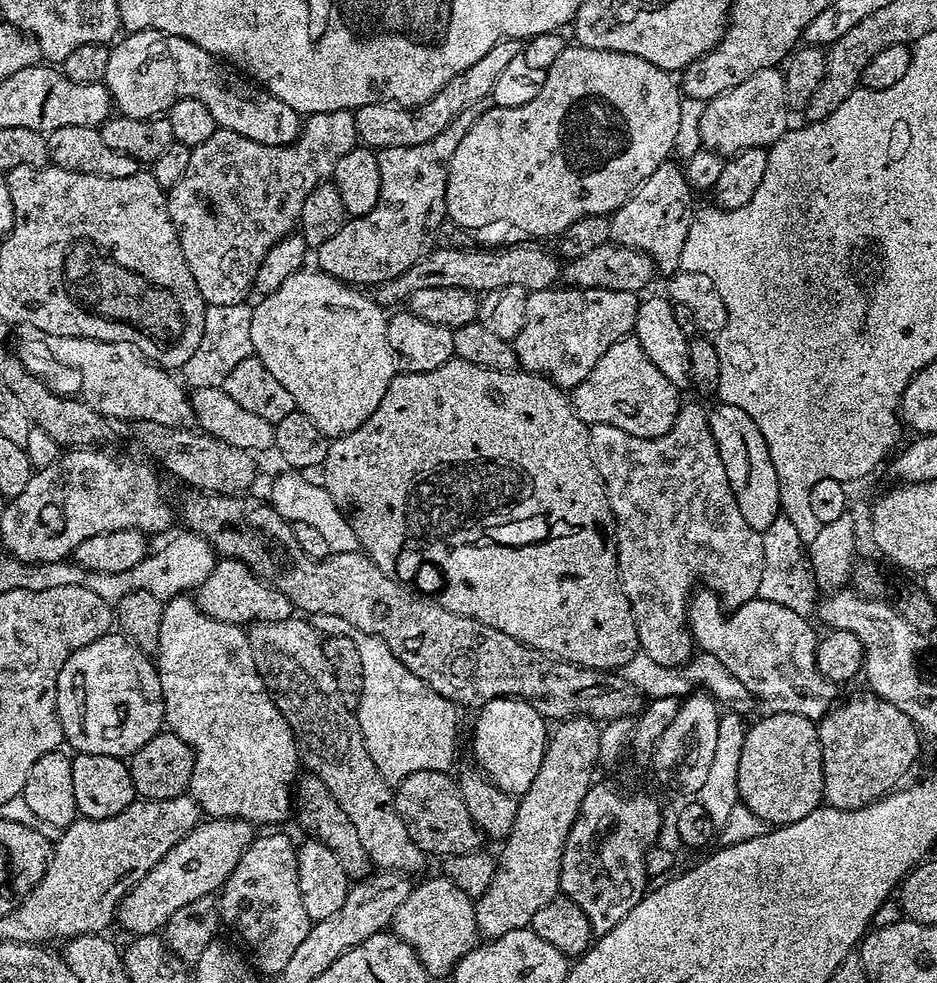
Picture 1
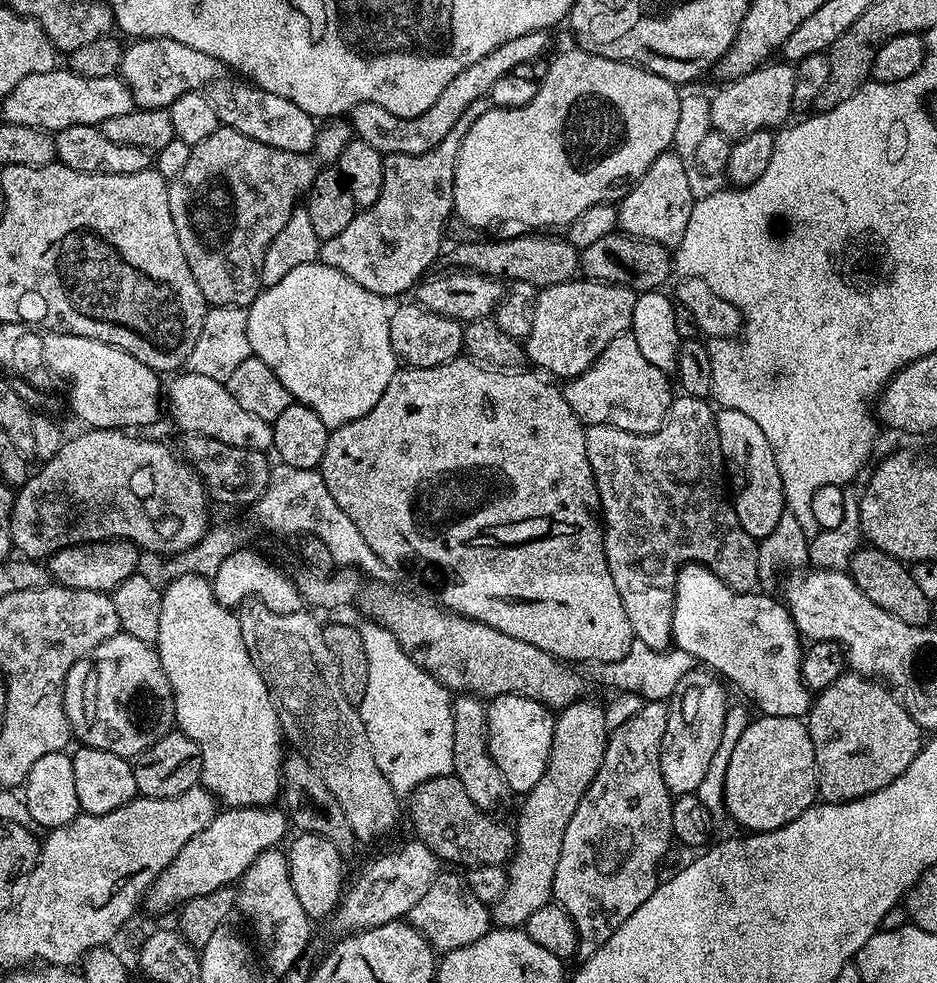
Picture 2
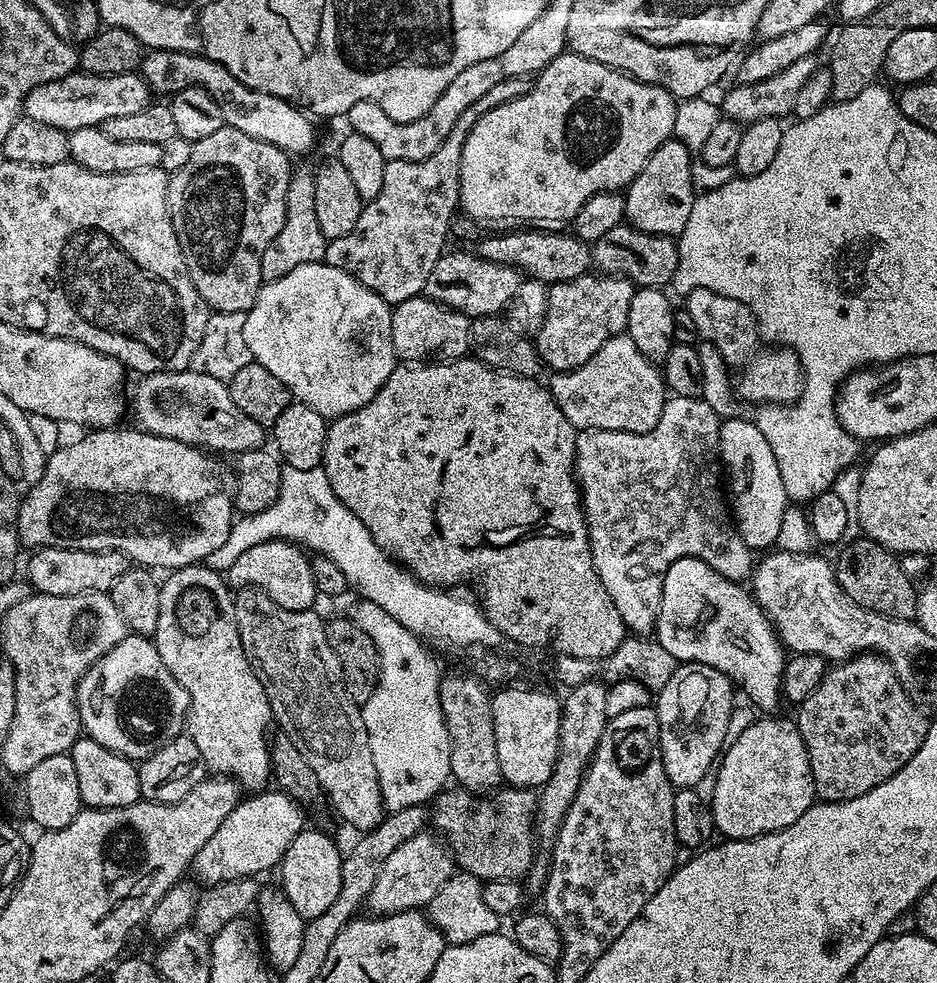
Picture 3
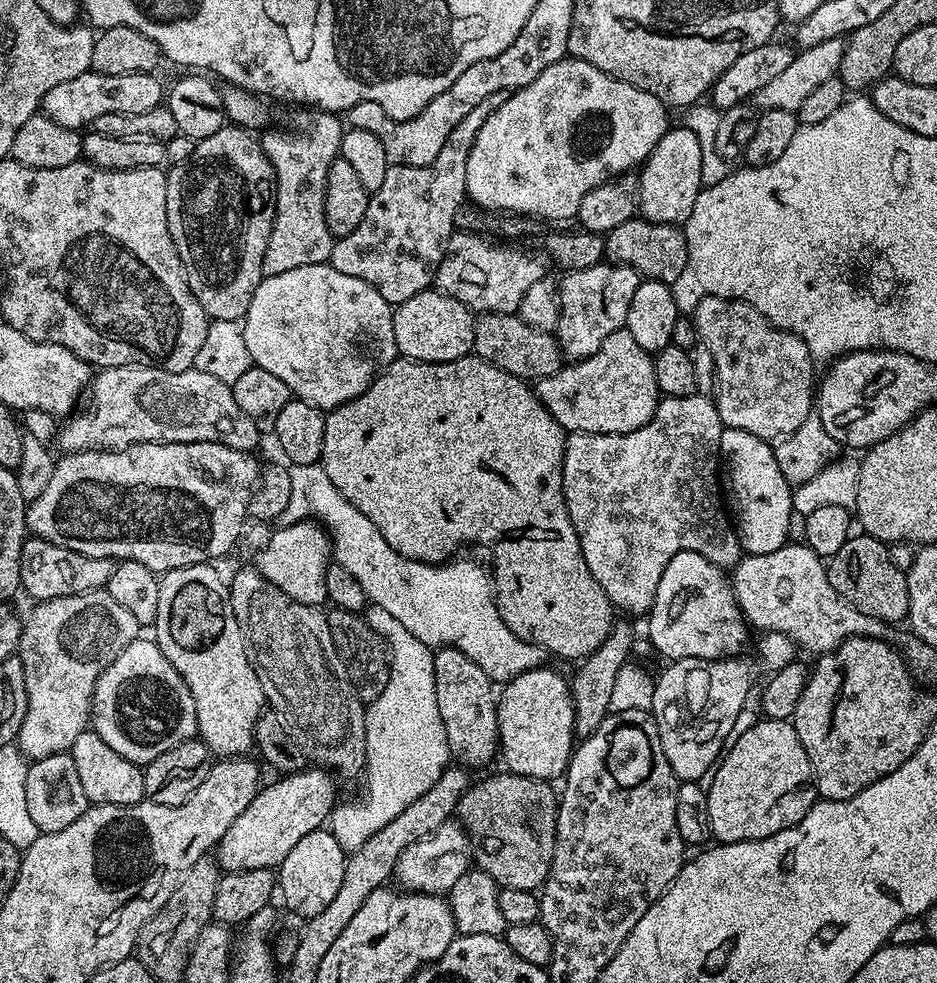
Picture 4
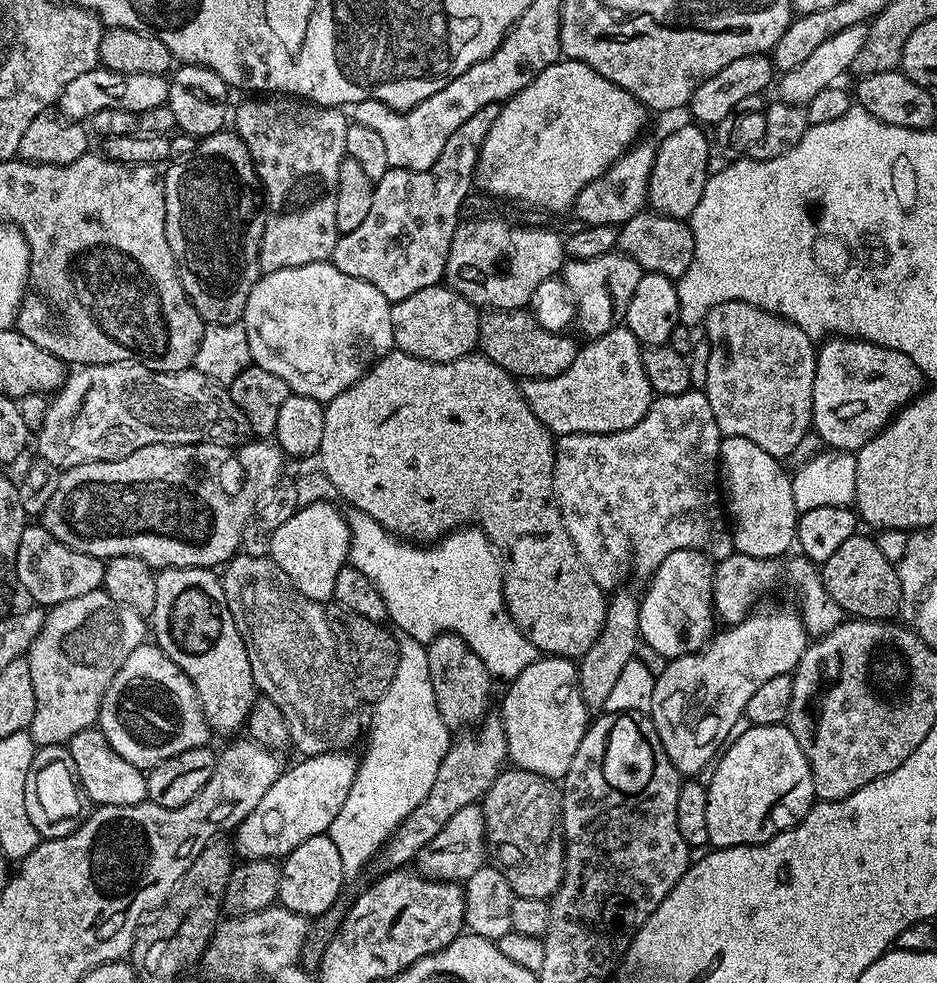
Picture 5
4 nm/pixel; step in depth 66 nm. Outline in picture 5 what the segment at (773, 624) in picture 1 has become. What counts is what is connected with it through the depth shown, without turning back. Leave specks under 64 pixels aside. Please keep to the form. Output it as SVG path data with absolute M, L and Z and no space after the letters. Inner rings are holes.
M674 550L666 562L647 581L648 589L640 600L640 639L658 655L676 660L691 652L698 652L714 635L712 616L712 578L714 564L702 552Z

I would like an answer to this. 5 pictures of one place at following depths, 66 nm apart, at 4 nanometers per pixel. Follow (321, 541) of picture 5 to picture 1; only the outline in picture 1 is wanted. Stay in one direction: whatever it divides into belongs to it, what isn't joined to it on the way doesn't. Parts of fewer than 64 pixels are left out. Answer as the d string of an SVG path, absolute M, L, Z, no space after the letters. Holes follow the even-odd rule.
M217 559L210 578L206 578L206 582L202 582L195 589L194 599L206 615L227 624L251 626L257 620L282 622L293 619L294 616L292 603L290 598L286 598L286 594L255 576L247 566L237 560Z

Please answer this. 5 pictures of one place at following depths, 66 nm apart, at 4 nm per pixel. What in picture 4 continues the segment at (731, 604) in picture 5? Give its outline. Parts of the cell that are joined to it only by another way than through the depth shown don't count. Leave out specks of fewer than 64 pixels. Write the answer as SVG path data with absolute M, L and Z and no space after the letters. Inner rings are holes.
M789 542L783 544L778 550L770 550L770 554L754 554L753 556L741 555L739 562L730 572L732 593L736 595L736 601L741 614L753 629L760 628L764 632L777 632L786 638L790 638L797 649L804 648L811 654L823 654L832 652L839 644L846 642L852 636L887 637L890 632L889 625L878 618L870 618L854 606L850 606L830 586L828 570L825 561L817 554L809 544L803 542Z

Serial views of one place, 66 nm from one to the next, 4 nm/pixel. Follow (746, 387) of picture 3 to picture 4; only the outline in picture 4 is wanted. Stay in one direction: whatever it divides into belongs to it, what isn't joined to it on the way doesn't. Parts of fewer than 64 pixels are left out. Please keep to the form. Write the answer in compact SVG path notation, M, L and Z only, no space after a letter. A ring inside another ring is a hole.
M704 296L691 309L699 343L716 363L714 403L724 428L746 430L769 442L792 436L814 412L814 361L806 342L775 328L747 300Z

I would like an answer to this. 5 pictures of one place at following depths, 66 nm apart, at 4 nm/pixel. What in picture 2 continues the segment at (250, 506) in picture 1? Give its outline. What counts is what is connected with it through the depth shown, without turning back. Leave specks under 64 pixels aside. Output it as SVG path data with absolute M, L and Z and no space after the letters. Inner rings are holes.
M300 570L294 579L305 605L313 609L346 606L350 602L355 604L367 619L390 630L404 653L418 662L418 666L429 672L449 693L481 698L514 694L540 700L553 710L570 706L585 695L586 681L579 671L549 652L530 646L530 642L518 642L518 638L510 638L510 634L502 634L502 630L494 630L476 620L413 600L384 588L381 583L366 582L359 571L336 570L331 576L316 576L310 571Z

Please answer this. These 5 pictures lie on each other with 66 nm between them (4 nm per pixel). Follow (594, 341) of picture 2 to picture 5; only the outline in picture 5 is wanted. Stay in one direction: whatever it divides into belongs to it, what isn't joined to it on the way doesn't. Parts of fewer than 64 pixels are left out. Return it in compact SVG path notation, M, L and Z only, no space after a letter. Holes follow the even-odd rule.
M619 250L602 254L598 258L585 260L569 259L562 269L562 279L570 290L576 303L575 323L585 332L585 337L595 338L606 334L610 329L617 327L626 314L626 306L630 306L630 298L638 282L642 270L638 262Z

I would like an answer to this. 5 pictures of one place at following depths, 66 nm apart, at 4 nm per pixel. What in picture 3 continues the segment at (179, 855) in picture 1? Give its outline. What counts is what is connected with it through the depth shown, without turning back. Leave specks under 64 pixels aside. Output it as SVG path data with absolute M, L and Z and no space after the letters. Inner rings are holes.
M260 790L245 795L240 804L234 806L230 814L226 814L222 826L218 826L218 831L204 843L202 850L198 850L190 868L193 873L196 871L195 879L201 885L230 882L238 878L256 878L259 872L267 868L275 869L286 854L290 842L294 842L294 838L305 831L305 809L285 792L268 791Z

